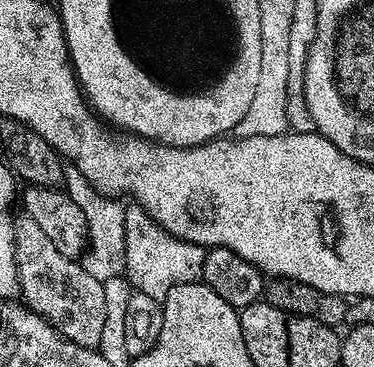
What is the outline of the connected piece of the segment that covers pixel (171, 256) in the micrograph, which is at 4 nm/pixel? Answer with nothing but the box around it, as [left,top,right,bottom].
[124,207,207,302]

